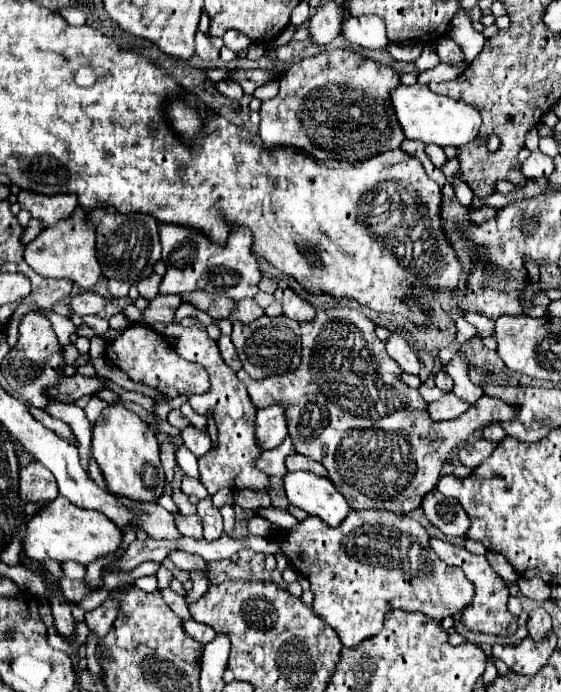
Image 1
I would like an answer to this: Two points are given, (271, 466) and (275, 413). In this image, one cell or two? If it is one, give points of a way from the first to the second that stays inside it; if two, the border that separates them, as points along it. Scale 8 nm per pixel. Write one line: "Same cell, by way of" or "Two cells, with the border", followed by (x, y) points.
Two cells, with the border (261, 452), (270, 449), (275, 449), (278, 445), (281, 445), (281, 442), (284, 442), (284, 439), (286, 439), (287, 436), (289, 436)

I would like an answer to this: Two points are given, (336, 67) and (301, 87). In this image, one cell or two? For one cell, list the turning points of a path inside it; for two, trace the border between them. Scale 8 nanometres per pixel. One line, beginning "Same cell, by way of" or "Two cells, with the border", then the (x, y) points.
Same cell, by way of (319, 79)

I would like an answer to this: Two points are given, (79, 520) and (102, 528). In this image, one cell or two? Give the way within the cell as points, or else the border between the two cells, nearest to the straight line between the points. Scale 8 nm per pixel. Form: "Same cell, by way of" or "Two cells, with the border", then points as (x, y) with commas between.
Same cell, by way of (89, 526)

